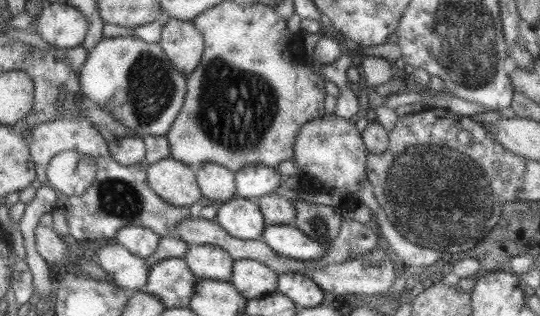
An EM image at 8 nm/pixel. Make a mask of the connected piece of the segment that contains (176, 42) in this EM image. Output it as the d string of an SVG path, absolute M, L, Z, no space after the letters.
M171 17L163 23L158 43L169 62L184 77L197 67L204 48L200 30L191 21Z

